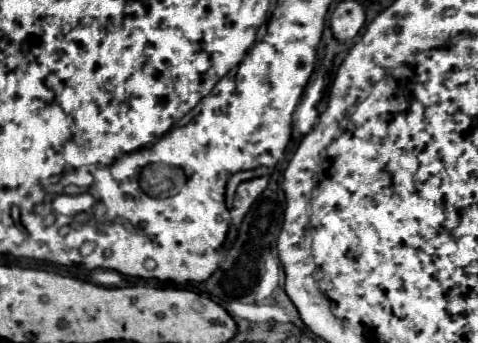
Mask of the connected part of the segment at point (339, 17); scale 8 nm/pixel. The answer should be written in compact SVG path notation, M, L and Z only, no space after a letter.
M341 1L331 13L331 31L337 41L353 39L365 23L365 11L357 1Z

